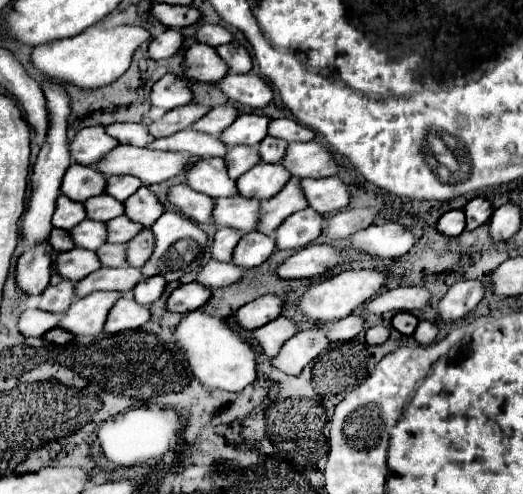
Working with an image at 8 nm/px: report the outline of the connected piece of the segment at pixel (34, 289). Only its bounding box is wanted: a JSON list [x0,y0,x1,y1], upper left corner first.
[16,240,52,296]

